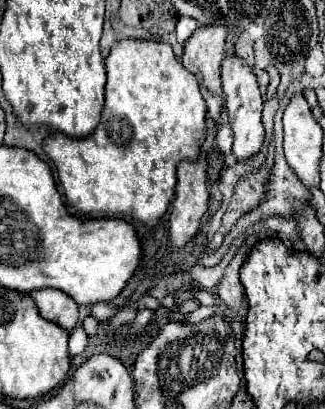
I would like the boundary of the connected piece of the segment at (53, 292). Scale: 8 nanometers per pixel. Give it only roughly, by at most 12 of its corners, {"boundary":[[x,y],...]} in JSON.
{"boundary":[[56,288],[34,290],[46,320],[68,332],[78,324],[78,304]]}

